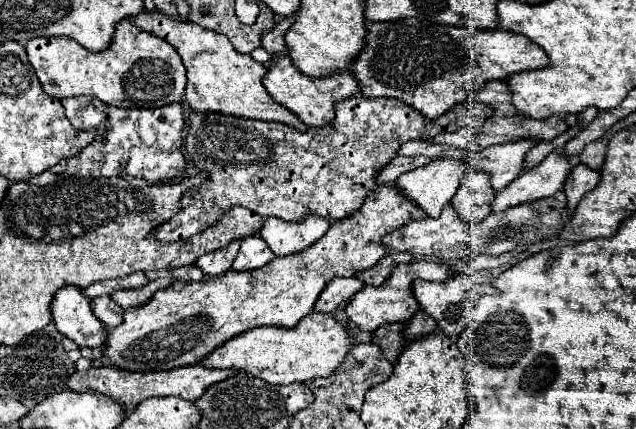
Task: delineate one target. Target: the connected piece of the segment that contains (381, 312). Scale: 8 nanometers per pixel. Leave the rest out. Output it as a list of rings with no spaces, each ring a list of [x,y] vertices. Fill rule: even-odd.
[[[418,260],[418,262],[408,262],[408,264],[400,264],[394,268],[394,272],[390,274],[390,278],[374,288],[374,286],[364,286],[348,304],[346,304],[346,316],[350,322],[354,322],[358,328],[362,330],[376,330],[384,324],[392,324],[392,322],[408,322],[418,310],[420,304],[416,302],[414,294],[412,294],[412,282],[422,278],[422,280],[446,280],[452,274],[456,274],[452,268],[438,264],[438,262],[426,262],[426,260]]]

